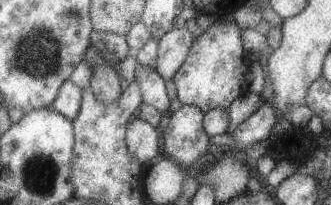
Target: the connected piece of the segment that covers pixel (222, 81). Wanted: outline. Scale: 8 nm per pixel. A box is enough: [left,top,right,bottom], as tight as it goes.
[173,16,250,114]

